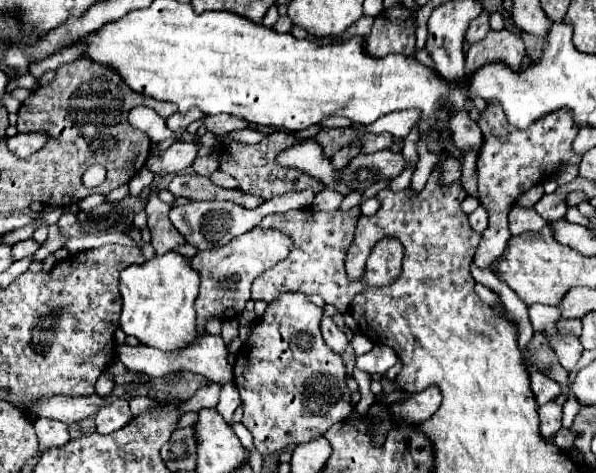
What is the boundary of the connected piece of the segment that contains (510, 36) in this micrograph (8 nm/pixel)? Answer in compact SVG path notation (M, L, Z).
M491 30L481 42L475 42L467 50L467 70L477 70L481 64L489 64L493 60L503 60L511 68L521 68L525 56L523 40L511 30Z

